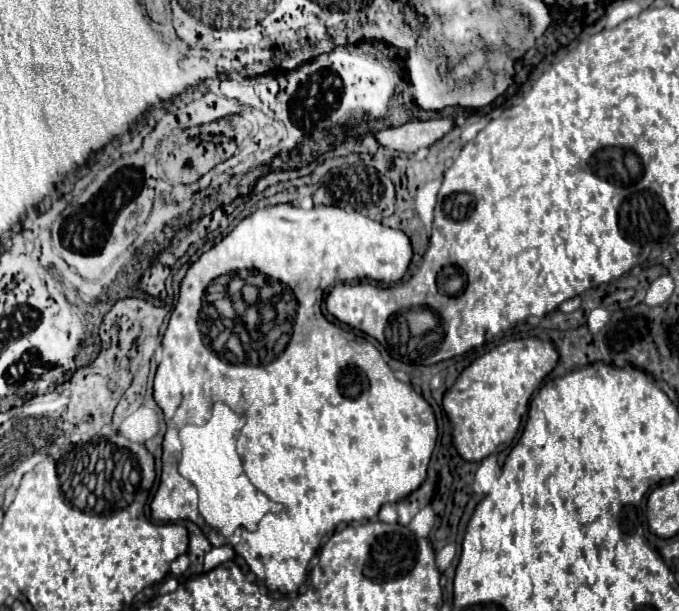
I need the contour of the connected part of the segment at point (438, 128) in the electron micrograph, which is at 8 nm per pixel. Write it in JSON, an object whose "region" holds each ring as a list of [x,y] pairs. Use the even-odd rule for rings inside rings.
{"region":[[[438,118],[438,120],[412,120],[398,128],[384,128],[376,134],[376,140],[392,150],[414,154],[418,148],[426,148],[442,140],[456,122],[452,118]]]}

